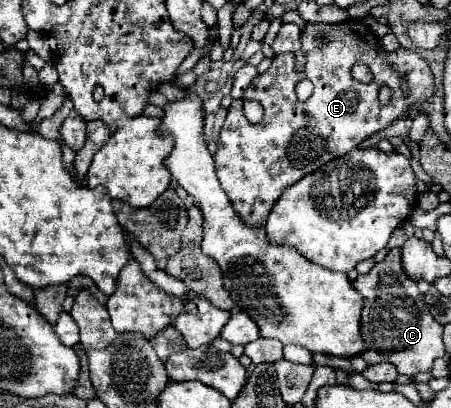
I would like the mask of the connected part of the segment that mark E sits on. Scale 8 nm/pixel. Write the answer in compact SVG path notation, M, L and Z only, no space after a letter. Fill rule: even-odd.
M356 20L338 26L308 24L302 30L302 52L306 56L302 72L296 70L294 54L278 54L270 70L258 74L244 96L232 102L220 130L218 150L214 154L216 176L246 226L264 226L270 210L288 186L354 150L364 138L398 120L408 108L428 100L434 90L434 78L424 58L406 48L396 52L382 50L374 32ZM356 62L370 68L374 82L362 84L352 78L352 66ZM402 76L408 78L410 94L402 94ZM304 78L314 82L314 94L306 102L300 102L296 84ZM380 86L392 90L388 106L382 106L378 100ZM244 100L262 104L264 118L258 124L246 120Z

